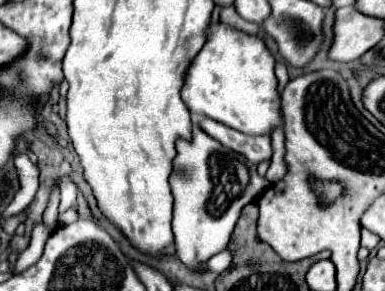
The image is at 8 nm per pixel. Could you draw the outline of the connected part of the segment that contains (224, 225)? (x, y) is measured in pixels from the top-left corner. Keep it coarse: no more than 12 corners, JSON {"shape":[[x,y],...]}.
{"shape":[[193,124],[177,138],[169,178],[173,246],[197,270],[227,248],[241,208],[269,182],[251,184],[213,216],[209,156],[225,150]]}

